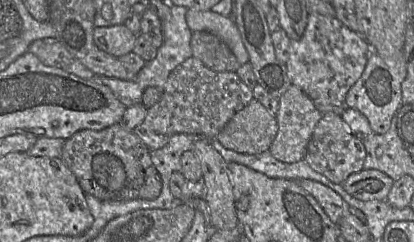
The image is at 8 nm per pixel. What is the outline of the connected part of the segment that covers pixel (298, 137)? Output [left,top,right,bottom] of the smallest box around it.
[269,84,322,163]

